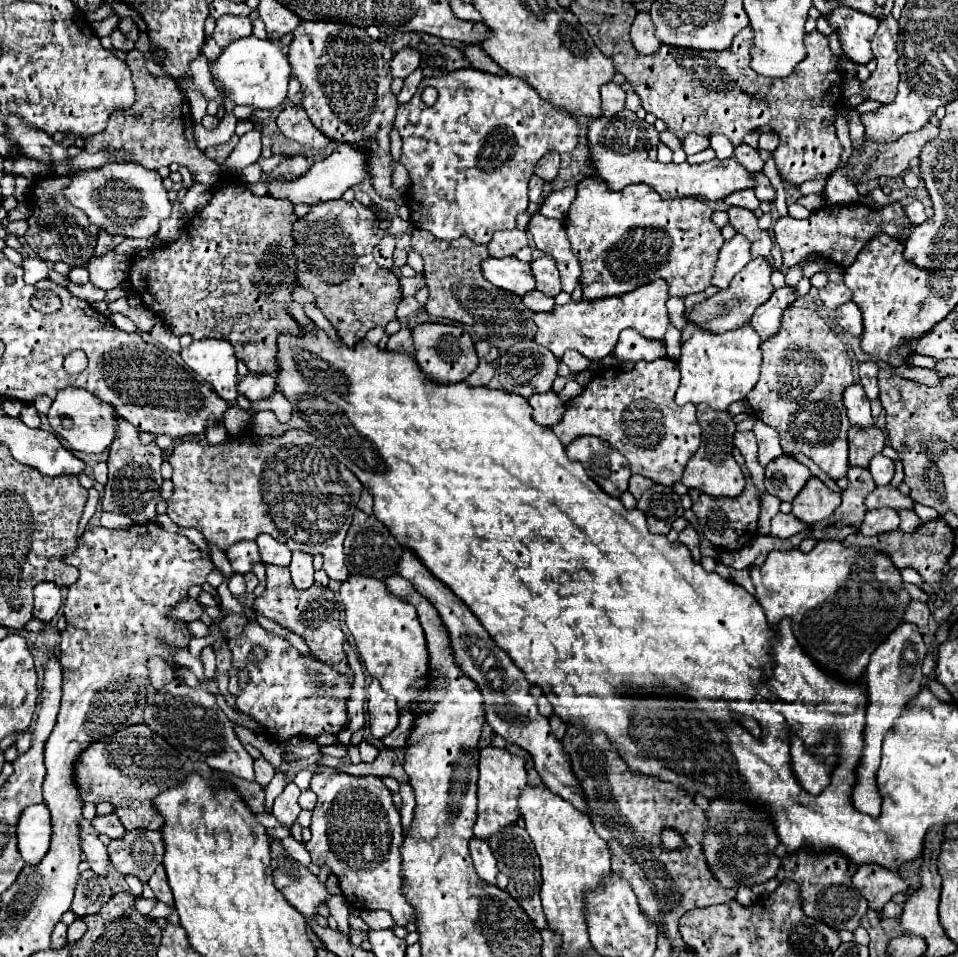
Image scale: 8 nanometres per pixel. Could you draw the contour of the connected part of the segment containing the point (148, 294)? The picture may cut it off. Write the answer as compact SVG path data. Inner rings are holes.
M221 178L213 188L209 204L187 222L179 240L131 260L127 282L175 336L191 334L197 340L207 336L229 338L237 358L243 360L251 372L277 374L277 338L285 332L299 338L303 336L303 330L287 312L293 302L293 290L301 286L297 282L297 258L293 254L293 224L299 216L289 200L273 196L259 198L235 180Z

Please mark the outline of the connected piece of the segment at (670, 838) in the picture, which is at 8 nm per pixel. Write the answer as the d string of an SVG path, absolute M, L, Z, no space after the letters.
M665 828L661 830L661 846L663 850L681 850L681 846L685 846L685 840L677 830Z

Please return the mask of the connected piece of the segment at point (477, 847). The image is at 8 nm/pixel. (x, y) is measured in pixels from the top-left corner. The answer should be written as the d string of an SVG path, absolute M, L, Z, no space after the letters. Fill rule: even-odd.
M471 838L469 842L469 850L471 850L471 856L473 856L473 862L475 862L475 868L477 868L477 874L489 882L489 884L495 884L495 876L499 872L497 868L497 860L489 848L489 844L481 838Z

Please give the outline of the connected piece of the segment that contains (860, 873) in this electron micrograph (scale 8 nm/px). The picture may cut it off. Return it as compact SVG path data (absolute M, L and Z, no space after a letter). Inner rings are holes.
M859 866L853 876L853 884L869 902L869 910L875 912L879 912L893 894L909 888L909 884L899 874L893 874L883 866Z

